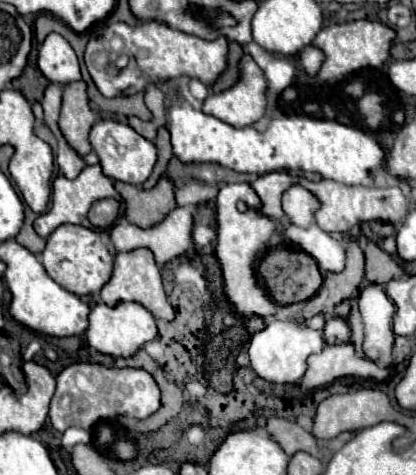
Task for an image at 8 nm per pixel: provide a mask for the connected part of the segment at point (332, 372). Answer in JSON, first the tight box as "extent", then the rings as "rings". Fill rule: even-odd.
{"extent":[300,344,390,390],"rings":[[[328,344],[320,354],[308,358],[308,370],[300,384],[302,388],[312,390],[344,376],[374,378],[382,382],[390,376],[390,368],[380,368],[372,360],[358,358],[352,344]]]}

